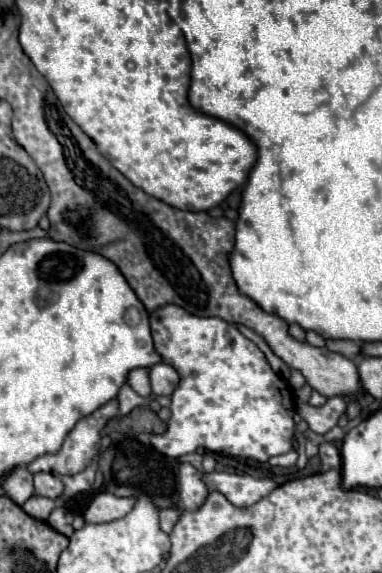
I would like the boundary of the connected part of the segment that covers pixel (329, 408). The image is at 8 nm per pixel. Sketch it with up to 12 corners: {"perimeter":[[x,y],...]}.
{"perimeter":[[337,396],[297,412],[315,434],[325,434],[345,414],[347,402]]}

